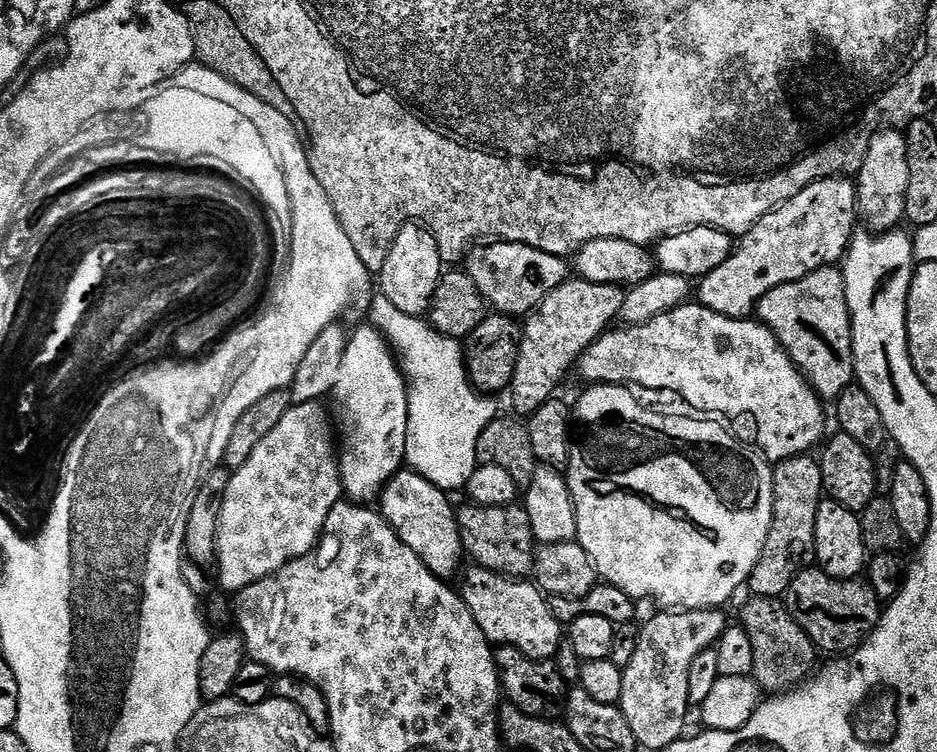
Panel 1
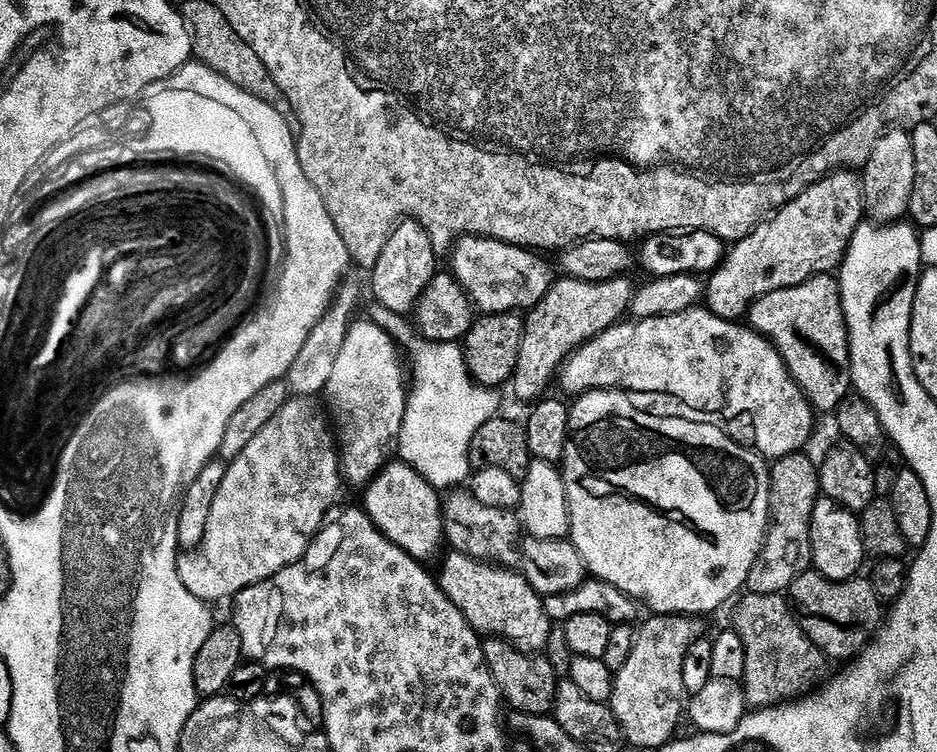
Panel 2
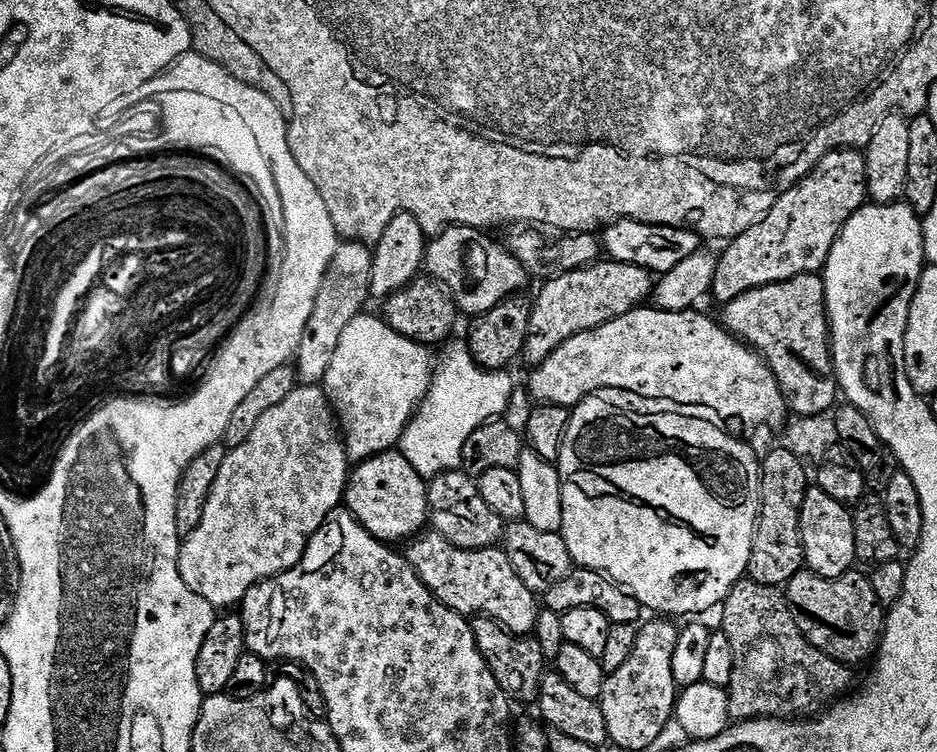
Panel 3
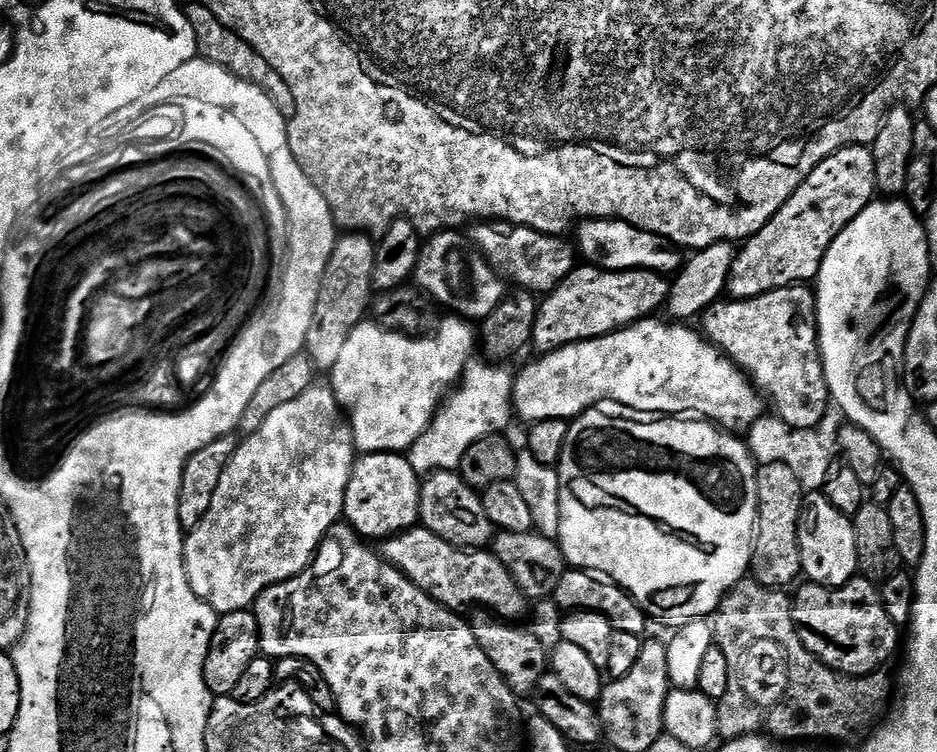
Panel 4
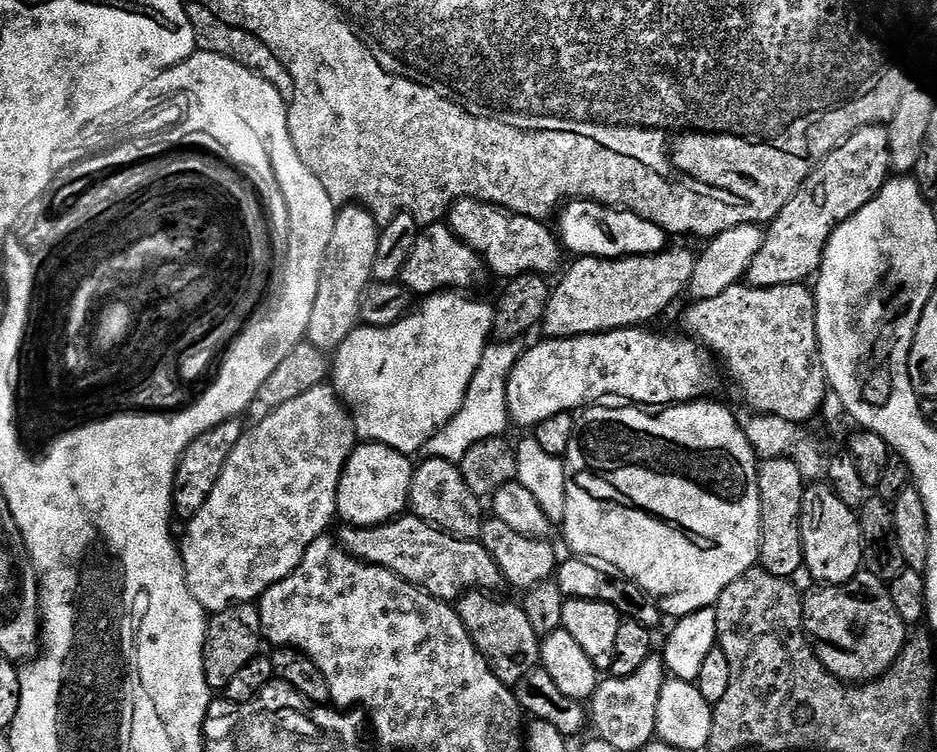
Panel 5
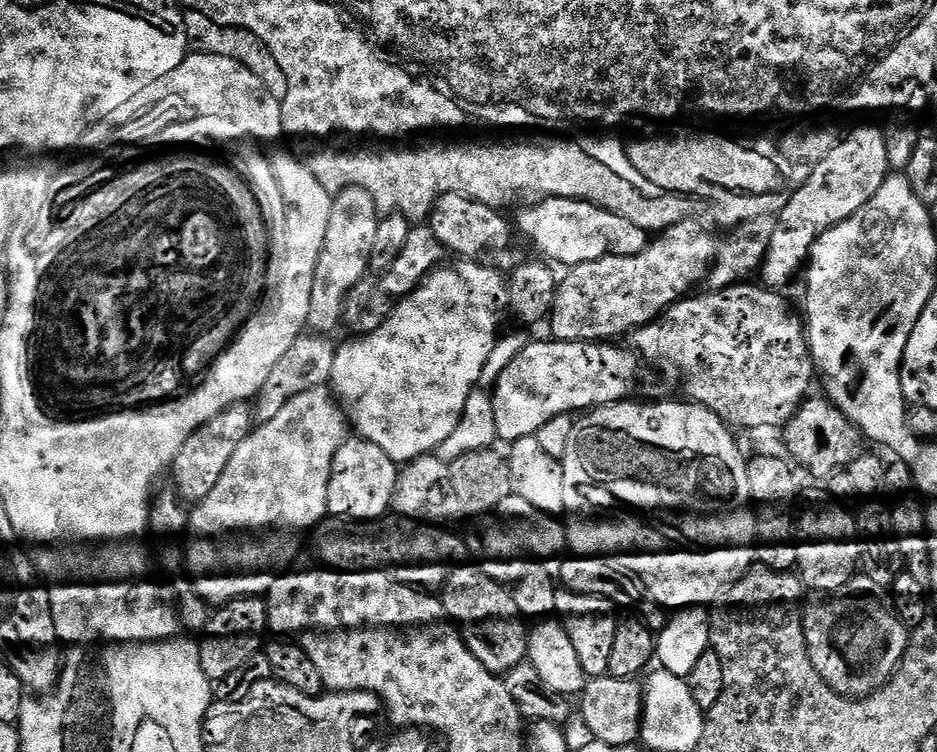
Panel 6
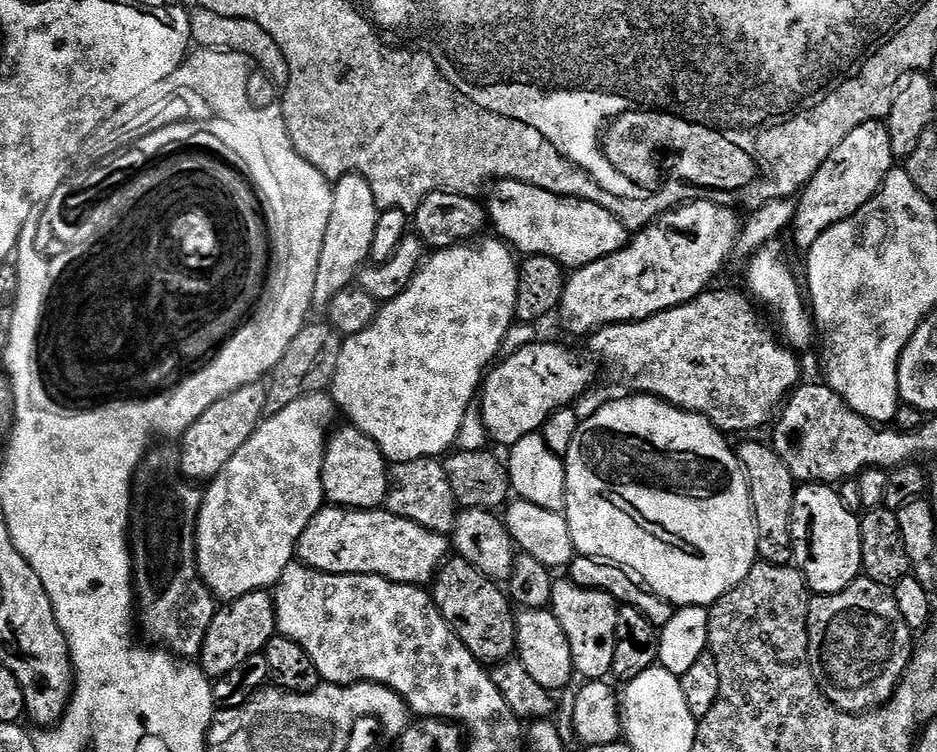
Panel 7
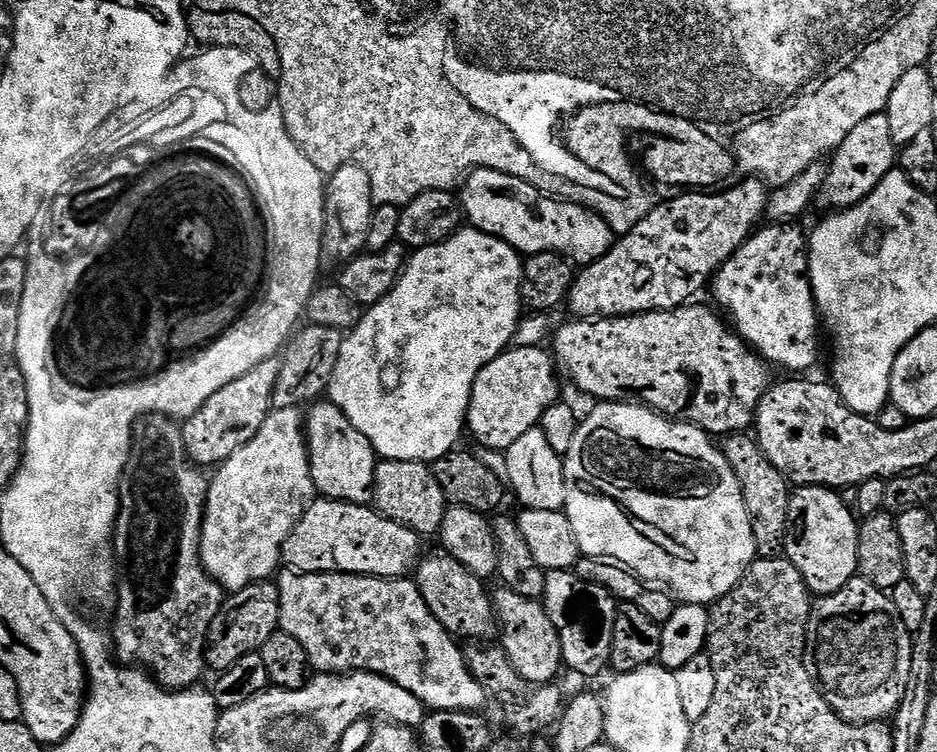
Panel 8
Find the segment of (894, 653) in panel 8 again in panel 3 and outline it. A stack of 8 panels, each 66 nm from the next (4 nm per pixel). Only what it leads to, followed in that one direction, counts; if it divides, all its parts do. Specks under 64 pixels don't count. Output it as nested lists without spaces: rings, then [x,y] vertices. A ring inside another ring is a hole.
[[[801,570],[786,585],[788,604],[792,608],[792,616],[796,619],[800,632],[810,641],[813,648],[817,648],[819,652],[825,652],[831,660],[839,660],[845,666],[860,664],[868,659],[871,661],[874,653],[881,647],[882,633],[886,628],[886,608],[880,603],[871,579],[864,577],[863,580],[862,577],[855,576],[849,574],[840,580],[827,580],[817,576],[811,570]]]

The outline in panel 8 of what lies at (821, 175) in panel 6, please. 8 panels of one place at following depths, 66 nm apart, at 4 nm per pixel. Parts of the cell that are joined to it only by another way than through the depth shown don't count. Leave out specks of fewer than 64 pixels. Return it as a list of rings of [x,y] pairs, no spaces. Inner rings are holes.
[[[888,115],[871,116],[862,122],[858,122],[858,126],[854,126],[854,130],[850,130],[850,134],[846,134],[844,141],[831,153],[826,182],[820,187],[819,207],[828,208],[824,210],[843,210],[852,208],[855,204],[861,204],[880,185],[882,178],[886,178],[886,174],[894,171],[897,164],[898,149],[890,134],[890,118]]]

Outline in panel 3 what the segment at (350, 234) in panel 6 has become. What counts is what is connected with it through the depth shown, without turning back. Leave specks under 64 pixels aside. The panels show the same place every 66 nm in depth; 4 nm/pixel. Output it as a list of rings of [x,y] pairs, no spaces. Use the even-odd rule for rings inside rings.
[[[341,243],[308,323],[308,335],[300,343],[298,376],[305,385],[316,386],[323,381],[324,375],[332,369],[334,354],[338,354],[342,334],[346,334],[354,318],[365,311],[364,303],[372,296],[373,257],[373,249],[367,244]]]

